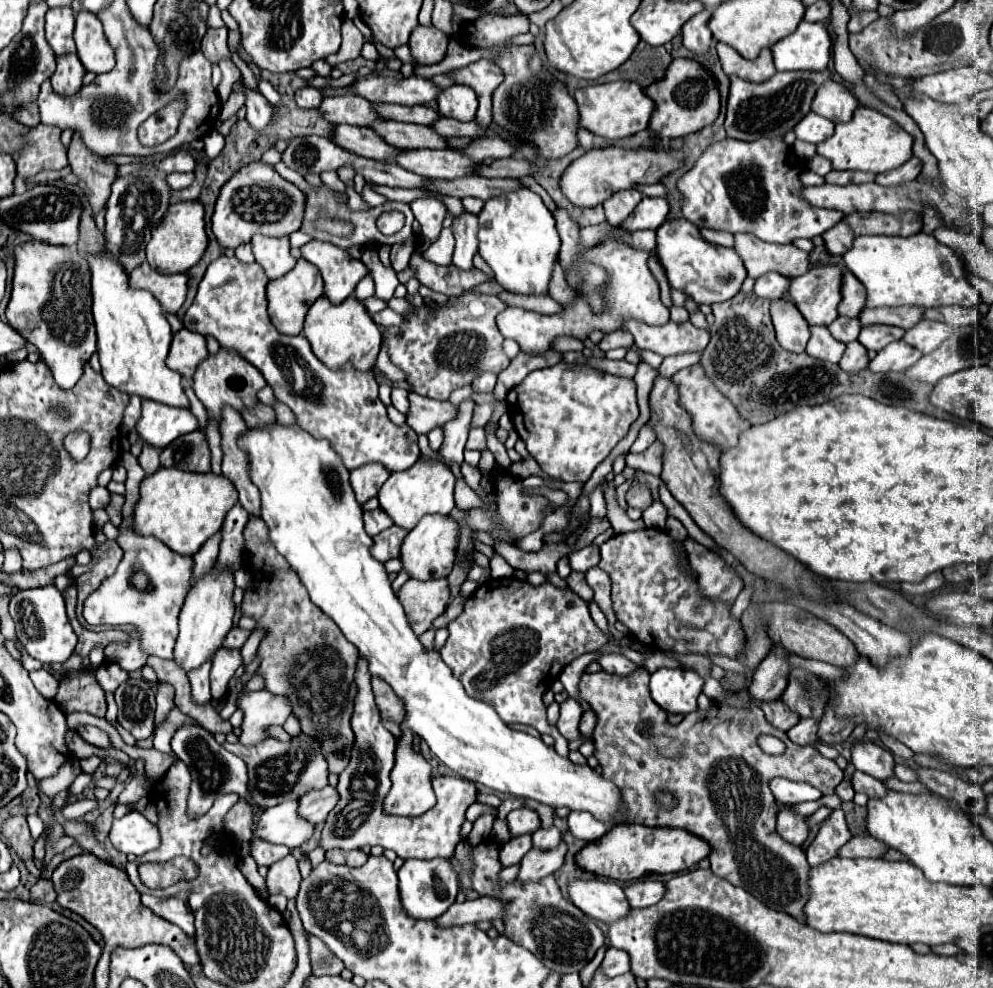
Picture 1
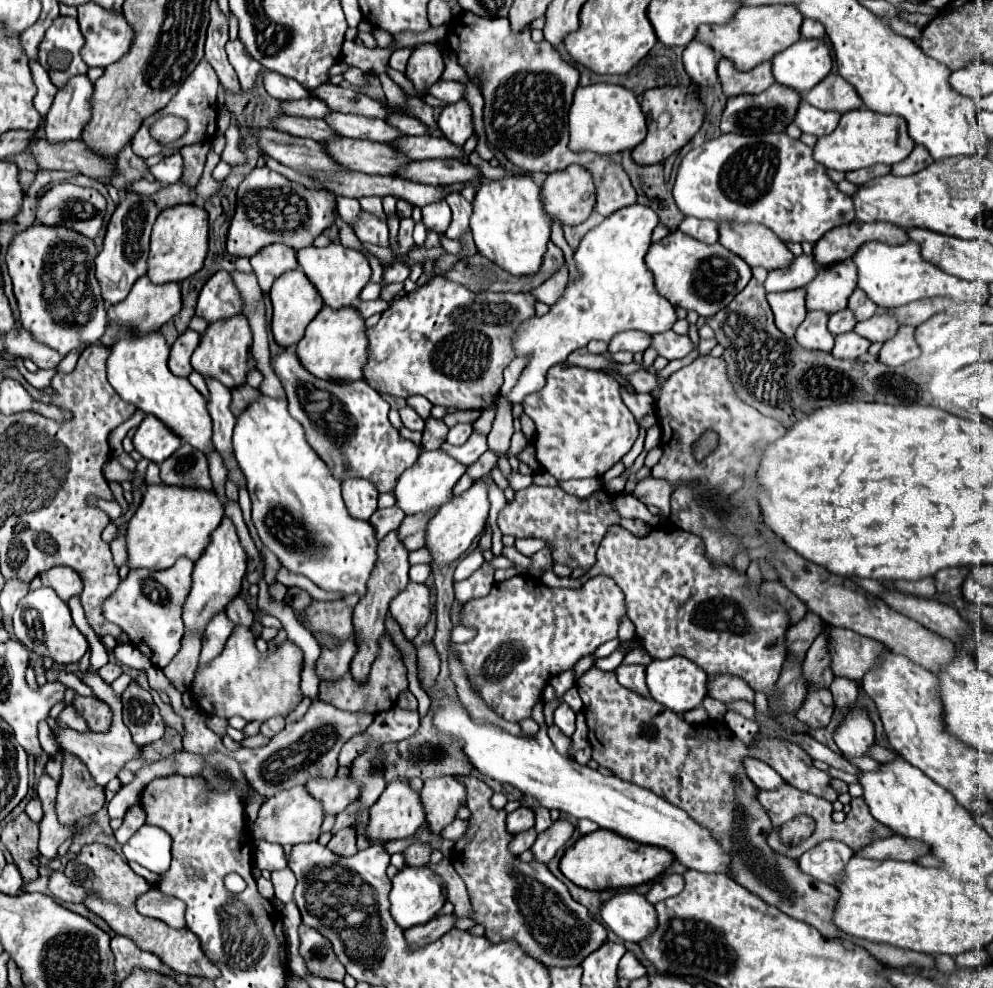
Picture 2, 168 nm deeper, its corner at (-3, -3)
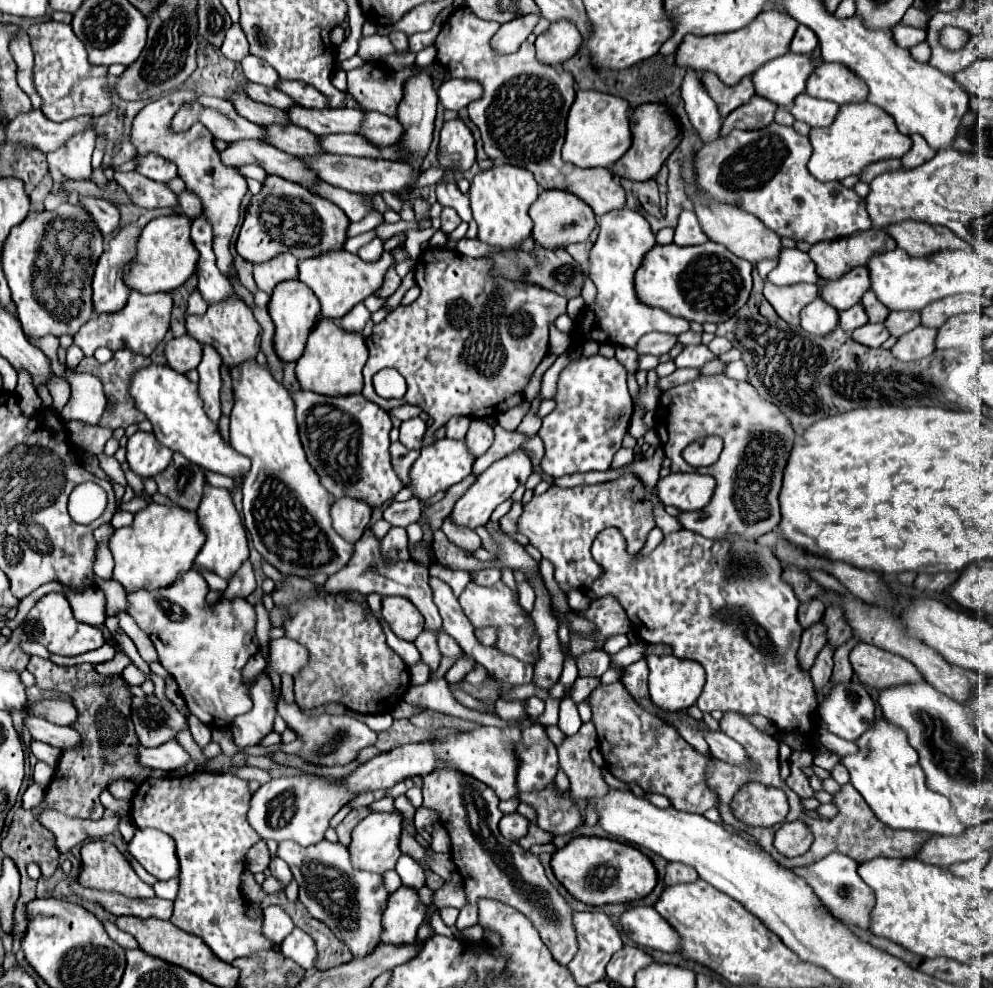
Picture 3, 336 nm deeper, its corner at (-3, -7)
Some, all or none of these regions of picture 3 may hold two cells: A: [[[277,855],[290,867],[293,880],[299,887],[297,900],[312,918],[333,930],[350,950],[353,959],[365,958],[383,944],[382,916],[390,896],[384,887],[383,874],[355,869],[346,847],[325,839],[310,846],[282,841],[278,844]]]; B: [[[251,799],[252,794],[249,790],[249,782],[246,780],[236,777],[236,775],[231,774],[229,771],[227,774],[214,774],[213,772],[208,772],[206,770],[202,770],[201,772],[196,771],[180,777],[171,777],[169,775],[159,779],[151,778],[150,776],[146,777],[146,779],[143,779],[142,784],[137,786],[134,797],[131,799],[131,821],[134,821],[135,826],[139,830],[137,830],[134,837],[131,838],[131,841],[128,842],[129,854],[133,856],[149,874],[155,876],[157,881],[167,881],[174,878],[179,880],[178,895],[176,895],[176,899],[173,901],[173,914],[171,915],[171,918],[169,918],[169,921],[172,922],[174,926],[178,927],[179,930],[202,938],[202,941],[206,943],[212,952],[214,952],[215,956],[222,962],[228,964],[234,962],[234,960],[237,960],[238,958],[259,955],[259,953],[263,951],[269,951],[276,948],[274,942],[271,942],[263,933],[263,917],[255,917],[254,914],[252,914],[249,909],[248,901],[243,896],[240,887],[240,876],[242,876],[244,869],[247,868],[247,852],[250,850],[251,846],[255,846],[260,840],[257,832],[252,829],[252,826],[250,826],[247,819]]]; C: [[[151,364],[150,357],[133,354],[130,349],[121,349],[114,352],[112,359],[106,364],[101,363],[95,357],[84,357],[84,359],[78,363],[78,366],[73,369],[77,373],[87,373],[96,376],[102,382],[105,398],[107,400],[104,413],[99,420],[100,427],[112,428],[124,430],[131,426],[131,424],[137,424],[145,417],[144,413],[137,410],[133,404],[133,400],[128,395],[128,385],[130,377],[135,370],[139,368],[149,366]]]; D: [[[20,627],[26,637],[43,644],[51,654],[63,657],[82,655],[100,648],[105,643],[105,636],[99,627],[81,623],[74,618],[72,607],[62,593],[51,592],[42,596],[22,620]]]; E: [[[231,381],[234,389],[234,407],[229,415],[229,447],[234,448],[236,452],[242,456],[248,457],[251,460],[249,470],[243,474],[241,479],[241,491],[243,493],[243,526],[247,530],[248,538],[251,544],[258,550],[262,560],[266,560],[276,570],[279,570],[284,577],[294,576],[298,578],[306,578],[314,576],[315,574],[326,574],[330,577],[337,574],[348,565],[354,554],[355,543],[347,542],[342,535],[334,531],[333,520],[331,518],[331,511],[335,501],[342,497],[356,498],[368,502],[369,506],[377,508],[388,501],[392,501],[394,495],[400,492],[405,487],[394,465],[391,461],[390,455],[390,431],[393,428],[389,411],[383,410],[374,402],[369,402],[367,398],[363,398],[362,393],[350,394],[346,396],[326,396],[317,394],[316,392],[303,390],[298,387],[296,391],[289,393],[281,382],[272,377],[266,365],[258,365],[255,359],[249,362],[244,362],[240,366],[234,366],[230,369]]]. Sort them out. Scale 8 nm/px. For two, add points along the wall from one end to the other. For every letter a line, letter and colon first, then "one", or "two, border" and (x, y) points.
A: one
B: two, border (139, 829), (146, 827), (156, 828), (171, 837), (178, 861), (177, 877)
C: one
D: one
E: two, border (291, 393), (299, 439), (306, 459), (317, 474), (320, 483), (336, 499)

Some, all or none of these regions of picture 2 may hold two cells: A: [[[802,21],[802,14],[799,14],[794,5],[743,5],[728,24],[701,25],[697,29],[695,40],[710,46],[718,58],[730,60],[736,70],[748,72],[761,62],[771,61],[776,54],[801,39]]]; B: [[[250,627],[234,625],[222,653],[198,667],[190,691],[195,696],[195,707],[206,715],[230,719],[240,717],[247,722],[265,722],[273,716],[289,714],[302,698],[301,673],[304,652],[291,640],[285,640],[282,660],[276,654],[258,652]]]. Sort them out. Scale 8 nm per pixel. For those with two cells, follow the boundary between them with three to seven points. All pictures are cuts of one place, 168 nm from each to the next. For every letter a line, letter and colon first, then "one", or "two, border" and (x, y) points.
A: one
B: one

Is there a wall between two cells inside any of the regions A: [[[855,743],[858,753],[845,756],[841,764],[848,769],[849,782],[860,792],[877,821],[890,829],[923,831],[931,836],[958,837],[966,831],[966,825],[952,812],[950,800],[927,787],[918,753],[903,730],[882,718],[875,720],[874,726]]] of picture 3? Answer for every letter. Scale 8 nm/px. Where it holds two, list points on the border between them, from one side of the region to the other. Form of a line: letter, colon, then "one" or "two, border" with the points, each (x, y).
A: one

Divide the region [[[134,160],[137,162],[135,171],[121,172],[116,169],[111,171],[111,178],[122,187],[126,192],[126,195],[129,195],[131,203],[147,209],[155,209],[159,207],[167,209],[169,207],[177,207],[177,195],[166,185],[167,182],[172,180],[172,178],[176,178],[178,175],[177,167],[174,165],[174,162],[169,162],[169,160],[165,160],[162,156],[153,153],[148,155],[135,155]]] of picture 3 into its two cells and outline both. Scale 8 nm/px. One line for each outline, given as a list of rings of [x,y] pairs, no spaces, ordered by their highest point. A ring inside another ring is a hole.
[[[153,153],[135,155],[134,160],[137,162],[135,171],[155,182],[167,183],[178,175],[174,162],[169,162],[169,160],[165,160],[162,156]]]
[[[112,170],[111,178],[122,187],[129,195],[131,203],[147,209],[178,206],[177,195],[174,194],[166,183],[158,183],[146,176],[142,176],[136,171],[121,172]]]

